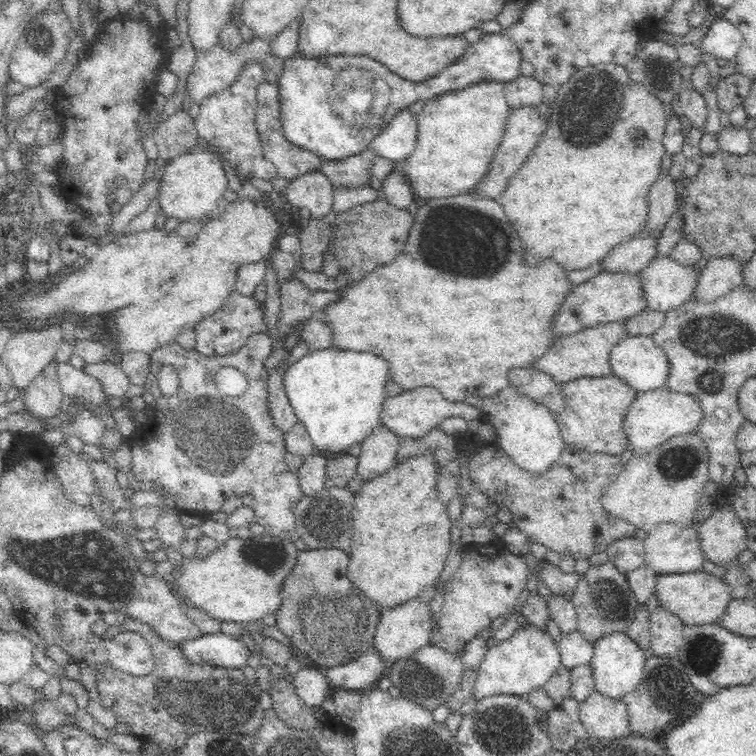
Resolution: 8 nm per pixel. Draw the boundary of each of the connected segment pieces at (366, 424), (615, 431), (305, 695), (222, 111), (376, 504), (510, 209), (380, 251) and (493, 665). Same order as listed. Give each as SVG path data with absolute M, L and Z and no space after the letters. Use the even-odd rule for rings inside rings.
M345 347L312 349L298 358L286 372L286 389L297 416L308 426L314 447L320 452L333 455L344 453L353 444L361 444L372 428L379 424L385 406L386 382L390 379L390 362L374 352L354 352Z
M614 372L580 377L564 382L564 392L567 406L558 414L558 421L566 443L609 455L620 455L624 450L632 449L625 430L625 419L639 392L628 381Z
M316 666L293 667L292 680L297 692L306 703L320 705L326 696L331 693L329 680L325 669Z
M251 64L244 68L244 72L230 86L205 94L199 103L195 127L198 136L216 145L218 150L222 151L238 175L249 179L255 176L272 181L279 175L278 169L266 158L254 126L257 86L265 81L264 71L260 64Z
M432 453L417 454L409 456L404 462L397 463L381 476L366 481L362 488L353 492L354 494L351 502L353 534L351 537L351 557L350 564L347 568L347 574L351 582L358 585L358 587L362 589L362 592L366 592L368 597L372 597L381 608L394 606L395 604L406 602L410 600L410 598L418 596L422 590L430 588L438 580L440 573L445 567L446 560L452 549L452 534L450 534L450 530L452 530L454 525L453 522L450 521L450 514L446 509L448 508L448 504L446 504L446 501L444 501L444 499L440 497L440 493L438 493L439 480L442 476L441 464L439 464L436 456Z
M608 62L596 66L584 66L580 70L574 71L568 80L558 85L557 97L552 106L552 116L542 140L526 157L524 164L520 166L516 174L512 174L508 178L506 190L500 194L500 202L502 202L508 218L516 224L516 228L520 230L520 234L522 234L522 238L526 242L526 248L530 252L530 256L528 256L530 264L540 264L546 258L556 258L556 261L562 263L562 266L565 266L569 271L587 268L593 263L602 261L618 242L629 239L631 234L634 234L648 223L650 214L649 190L660 174L662 156L666 152L663 140L666 132L665 118L667 113L667 106L660 100L660 97L646 89L645 84L632 79L627 67L621 63ZM590 136L592 136L592 144L584 144Z
M381 195L372 202L356 204L348 210L331 210L321 217L311 216L301 226L298 235L302 245L302 267L320 272L326 256L332 254L339 262L340 272L348 282L358 284L369 272L394 262L405 246L413 218L407 208L393 206Z
M528 621L518 625L512 635L502 641L493 641L478 667L478 678L474 695L478 700L495 694L526 696L540 690L546 680L561 665L561 654L558 640L548 632L546 626L536 626Z

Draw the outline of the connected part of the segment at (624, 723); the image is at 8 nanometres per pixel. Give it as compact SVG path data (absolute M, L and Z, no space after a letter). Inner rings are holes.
M595 691L578 704L580 731L601 741L614 740L632 734L628 703Z

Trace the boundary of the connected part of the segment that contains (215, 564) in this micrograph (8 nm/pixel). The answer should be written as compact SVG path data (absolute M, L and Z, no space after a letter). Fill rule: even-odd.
M264 531L259 535L246 539L231 538L223 547L214 552L206 560L200 562L197 558L189 560L184 558L180 569L174 569L173 574L184 585L186 593L192 597L194 604L202 606L212 615L214 621L228 621L245 624L250 621L259 621L268 616L276 615L284 604L284 586L286 578L289 578L298 564L301 552L290 538L276 538Z

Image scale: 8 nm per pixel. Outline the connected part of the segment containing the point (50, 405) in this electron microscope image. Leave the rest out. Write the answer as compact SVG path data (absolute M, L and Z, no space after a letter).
M54 363L48 364L25 389L22 412L32 420L63 415L65 396L56 376Z

